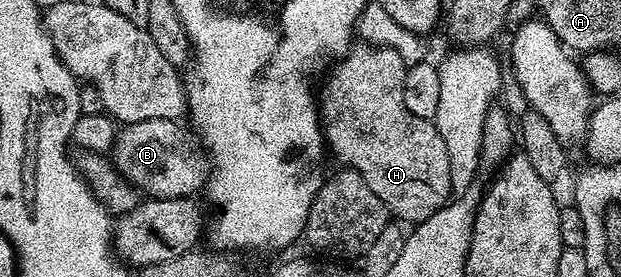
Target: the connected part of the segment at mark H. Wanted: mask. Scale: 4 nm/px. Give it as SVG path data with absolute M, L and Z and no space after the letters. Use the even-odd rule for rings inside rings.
M366 42L356 43L336 64L339 65L332 70L331 80L324 82L323 96L321 92L317 104L323 138L330 155L332 152L342 167L359 172L365 185L377 194L396 221L411 220L410 223L416 225L437 214L437 210L447 205L453 196L449 178L449 154L445 151L445 141L441 139L435 121L417 118L417 114L409 114L405 106L401 90L408 64L402 61L396 50L376 47Z

